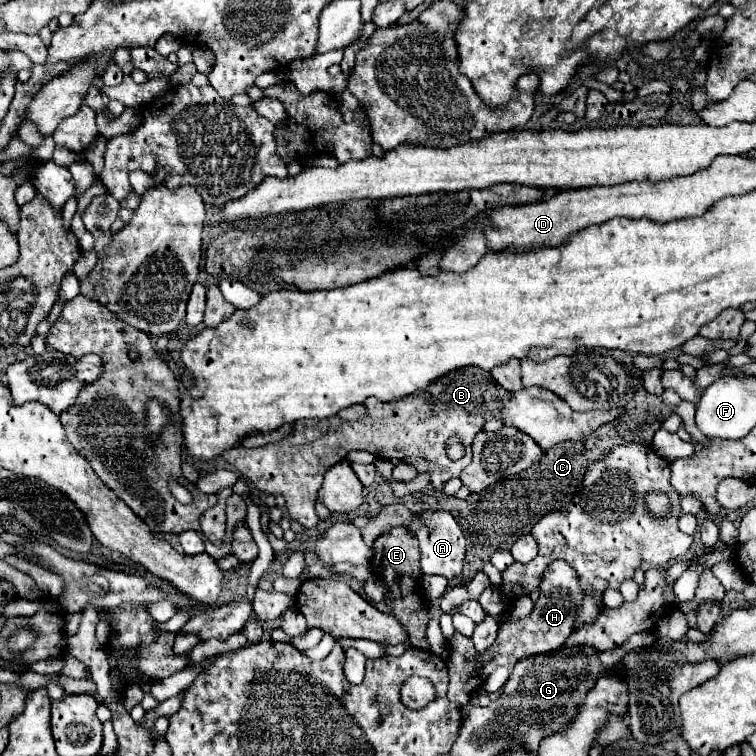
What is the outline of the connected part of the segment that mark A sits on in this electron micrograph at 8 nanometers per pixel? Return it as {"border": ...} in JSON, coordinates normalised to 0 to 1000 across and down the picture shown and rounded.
{"border":[[[560,676],[552,679],[549,687],[536,694],[554,716],[554,745],[560,761],[586,761],[591,766],[599,766],[602,761],[610,758],[610,742],[615,734],[615,710],[612,702],[607,700],[604,689],[594,676]]]}

